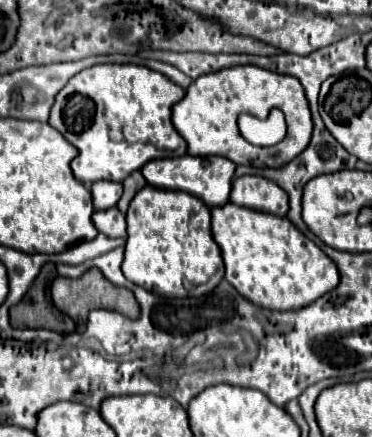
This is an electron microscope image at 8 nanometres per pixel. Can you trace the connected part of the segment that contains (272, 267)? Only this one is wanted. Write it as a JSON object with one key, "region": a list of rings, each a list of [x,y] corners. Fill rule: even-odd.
{"region":[[[228,202],[212,208],[212,236],[222,250],[226,280],[256,306],[296,310],[334,290],[340,282],[336,264],[288,218]]]}

